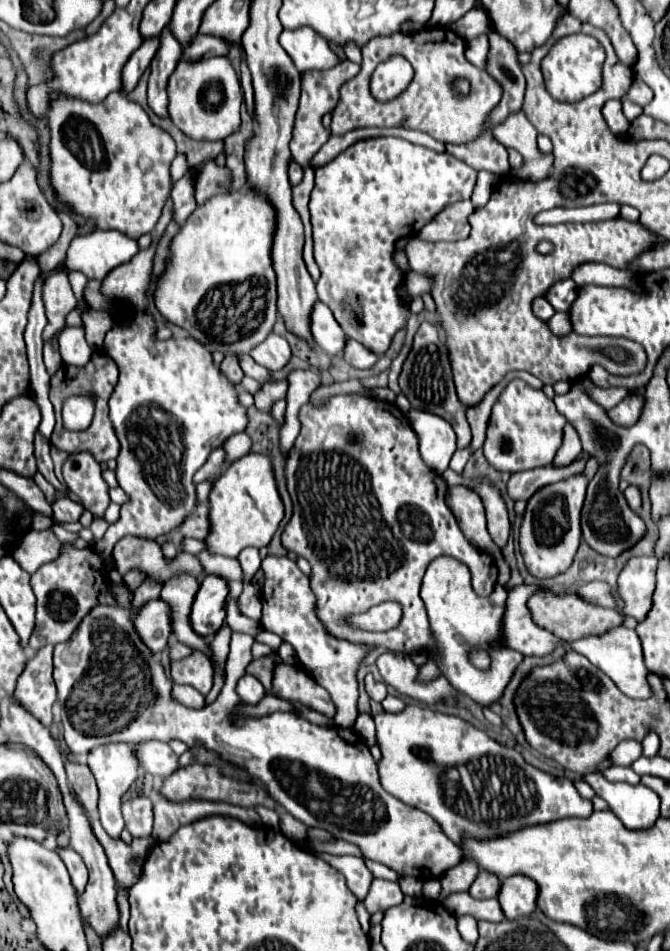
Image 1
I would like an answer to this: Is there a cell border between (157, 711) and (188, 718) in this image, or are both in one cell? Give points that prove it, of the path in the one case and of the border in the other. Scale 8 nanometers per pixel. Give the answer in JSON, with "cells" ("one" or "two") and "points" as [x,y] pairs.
{"cells":"one","points":[[166,714]]}

